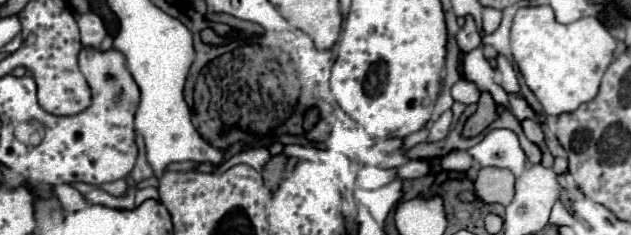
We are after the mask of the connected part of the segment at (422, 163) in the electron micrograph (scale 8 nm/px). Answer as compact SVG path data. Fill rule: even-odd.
M408 160L404 166L398 168L398 178L422 178L430 172L430 166L426 160Z

